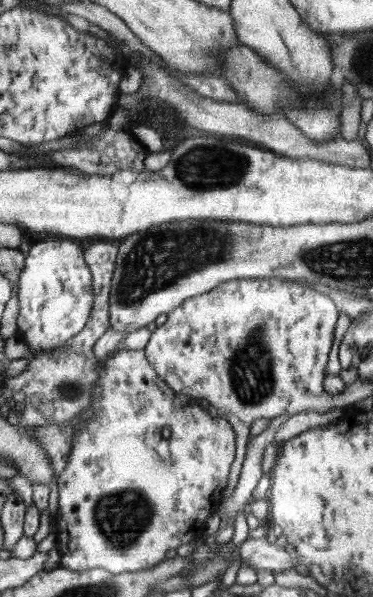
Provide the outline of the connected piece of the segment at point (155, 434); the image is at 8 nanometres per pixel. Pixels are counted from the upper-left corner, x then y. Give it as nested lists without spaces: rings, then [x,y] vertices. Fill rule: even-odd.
[[[118,350],[103,362],[103,375],[96,389],[92,407],[95,413],[93,419],[81,421],[74,427],[72,448],[67,458],[67,465],[58,475],[58,506],[54,517],[56,534],[56,548],[61,555],[59,567],[71,571],[87,571],[101,568],[115,575],[123,572],[136,572],[148,570],[164,561],[169,549],[177,549],[183,544],[194,541],[199,533],[205,532],[205,521],[213,511],[213,499],[215,493],[221,493],[225,489],[225,477],[229,481],[229,469],[235,461],[236,455],[236,430],[228,419],[219,416],[212,417],[206,409],[206,405],[198,399],[173,391],[165,381],[157,375],[151,366],[144,350]],[[165,425],[172,426],[172,434],[168,439],[161,436],[161,429]]]

